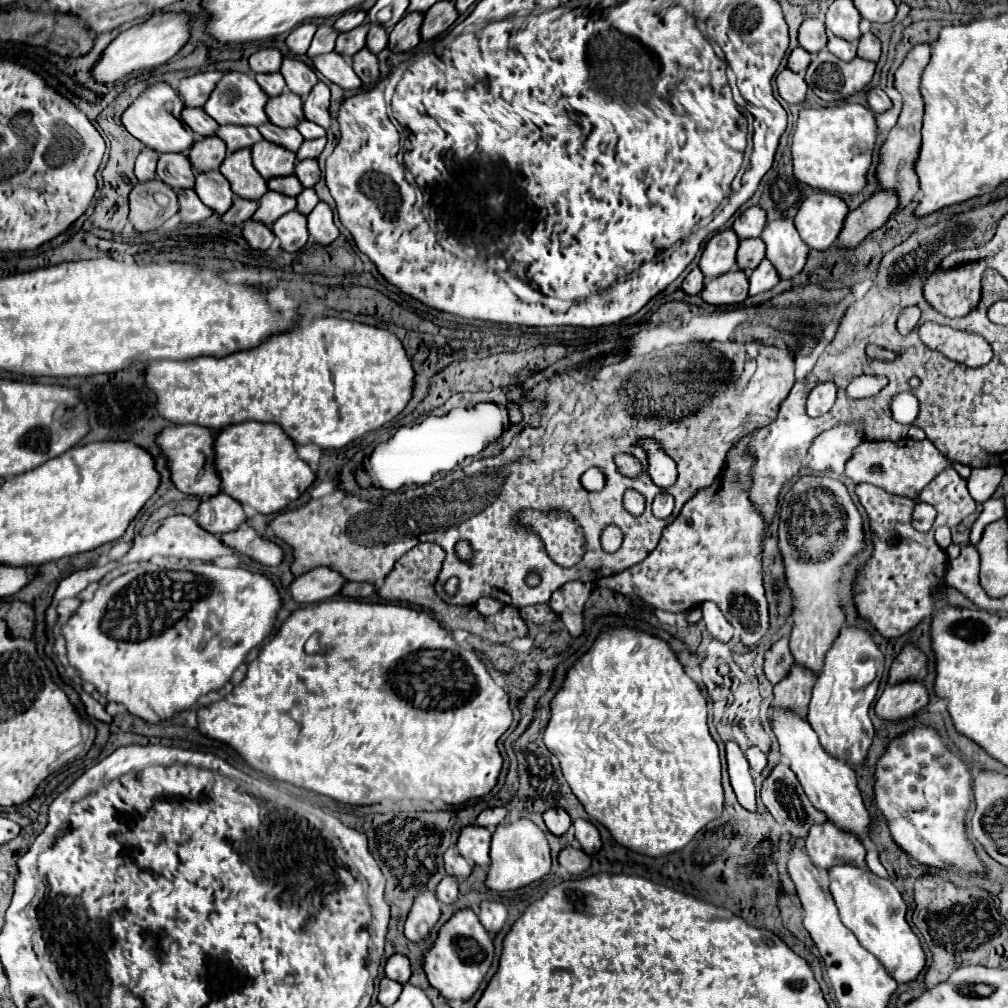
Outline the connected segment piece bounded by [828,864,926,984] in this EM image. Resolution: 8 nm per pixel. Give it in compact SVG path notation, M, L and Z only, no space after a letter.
M852 864L832 866L828 870L828 880L830 894L840 910L842 924L856 934L868 952L882 960L884 968L894 976L898 984L914 980L924 968L926 954L922 952L916 934L906 922L906 904L896 886L890 880L876 876L868 868L858 868Z

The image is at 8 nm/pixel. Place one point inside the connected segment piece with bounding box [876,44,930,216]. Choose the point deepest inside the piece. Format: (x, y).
(895, 171)

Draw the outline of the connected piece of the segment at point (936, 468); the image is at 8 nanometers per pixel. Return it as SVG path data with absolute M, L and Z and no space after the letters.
M902 438L898 442L862 442L854 450L852 460L848 460L848 464L846 464L846 476L854 482L874 484L878 488L884 488L890 494L896 494L896 496L916 498L920 494L920 490L934 476L938 476L938 472L942 472L942 468L948 467L953 467L965 479L970 476L969 466L946 460L934 448L934 444L930 444L930 440L916 442L910 438Z

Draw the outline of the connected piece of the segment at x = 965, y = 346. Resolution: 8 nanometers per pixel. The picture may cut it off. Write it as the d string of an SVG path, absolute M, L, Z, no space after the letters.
M924 322L918 334L928 348L938 350L950 360L966 364L970 368L980 368L992 358L992 347L978 334L958 332L936 322Z

